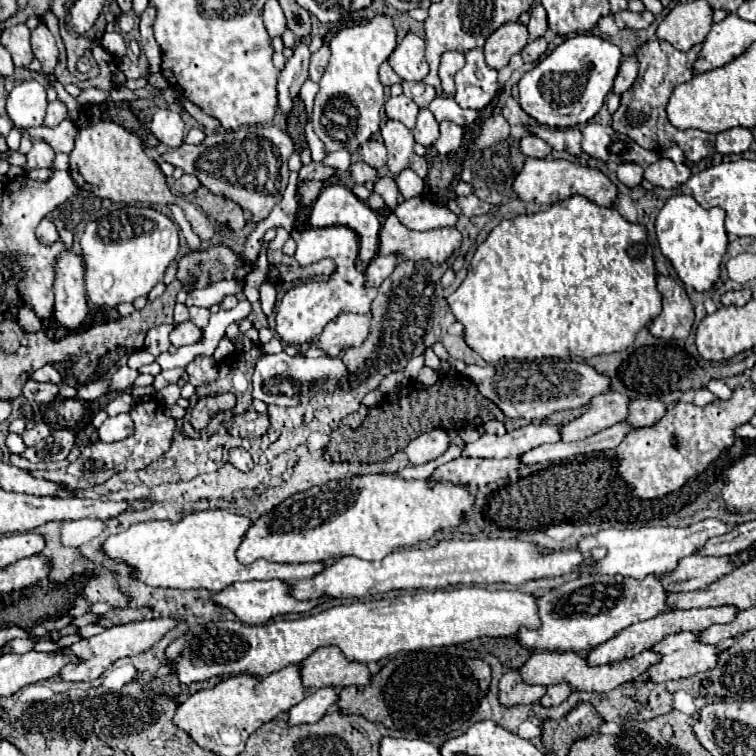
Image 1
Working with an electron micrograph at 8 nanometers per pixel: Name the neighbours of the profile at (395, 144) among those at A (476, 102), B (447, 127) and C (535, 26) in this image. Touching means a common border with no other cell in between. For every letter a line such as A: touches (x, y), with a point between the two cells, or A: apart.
A: apart
B: apart
C: apart

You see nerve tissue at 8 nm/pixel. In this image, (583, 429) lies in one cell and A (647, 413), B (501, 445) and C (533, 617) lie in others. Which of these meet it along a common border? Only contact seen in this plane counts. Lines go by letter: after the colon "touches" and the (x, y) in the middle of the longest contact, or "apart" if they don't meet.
A: touches (628, 409)
B: touches (560, 432)
C: apart

